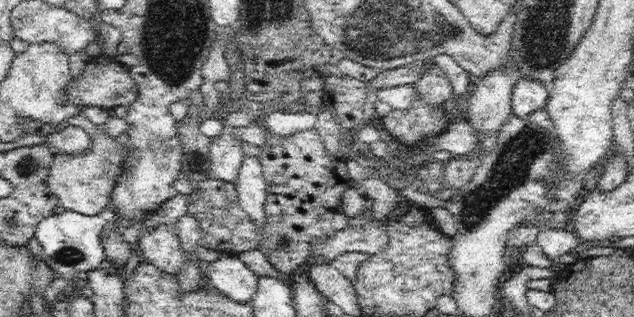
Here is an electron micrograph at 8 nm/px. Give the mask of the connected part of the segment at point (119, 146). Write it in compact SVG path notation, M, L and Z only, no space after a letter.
M77 113L75 116L70 117L67 120L67 123L72 126L80 126L81 128L87 130L88 134L90 134L90 140L92 140L92 143L90 143L91 148L88 147L88 149L86 149L84 153L80 153L80 155L68 155L67 153L62 153L62 152L56 153L53 162L51 163L48 177L46 178L47 187L59 199L61 206L65 207L67 210L75 211L81 213L82 215L96 215L99 214L108 205L108 202L111 201L111 195L113 189L114 187L117 186L118 178L120 177L120 174L123 172L123 169L125 168L125 161L127 160L127 153L129 150L129 142L125 138L110 137L107 134L107 131L105 131L104 126L103 126L103 130L100 131L95 123L92 123L87 117L84 117L83 113Z

